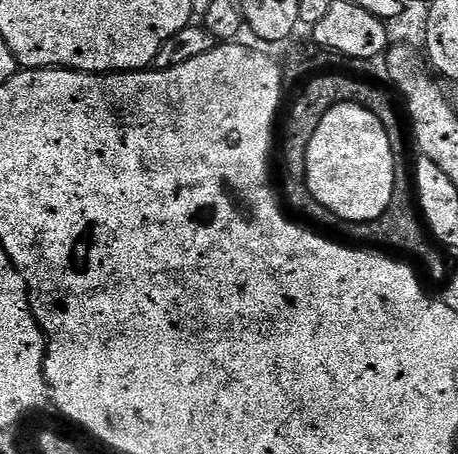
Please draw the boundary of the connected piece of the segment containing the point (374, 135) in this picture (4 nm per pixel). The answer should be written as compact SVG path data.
M359 101L338 103L321 117L321 125L309 141L305 182L313 197L340 221L373 221L385 213L397 189L395 159L397 152L389 145L383 123L374 111Z

